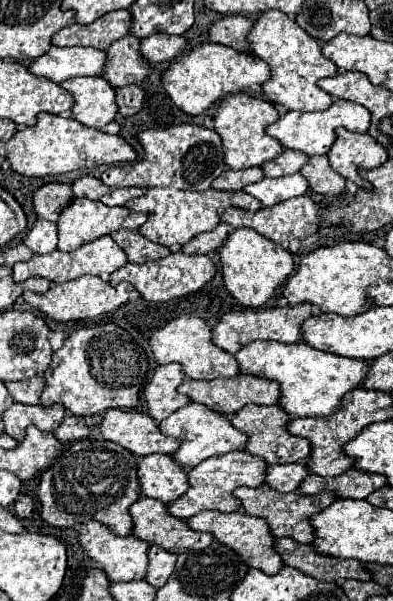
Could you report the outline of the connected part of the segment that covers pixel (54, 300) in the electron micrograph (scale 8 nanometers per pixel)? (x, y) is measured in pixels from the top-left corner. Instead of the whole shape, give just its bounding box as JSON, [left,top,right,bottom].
[23,276,133,322]

